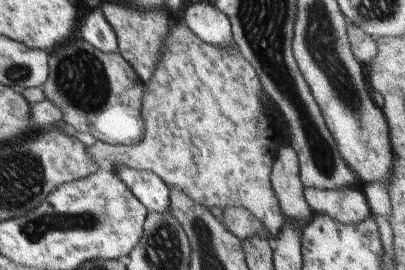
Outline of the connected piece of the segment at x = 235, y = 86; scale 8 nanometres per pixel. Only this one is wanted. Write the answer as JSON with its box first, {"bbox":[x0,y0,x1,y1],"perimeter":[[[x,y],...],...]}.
{"bbox":[88,18,287,242],"perimeter":[[[175,18],[174,24],[168,27],[166,35],[162,38],[162,51],[160,57],[154,66],[154,71],[149,77],[149,82],[143,82],[143,100],[141,100],[141,114],[143,114],[143,120],[145,120],[145,130],[143,130],[142,139],[137,144],[132,145],[118,145],[118,144],[107,144],[101,141],[94,141],[93,144],[88,146],[88,155],[92,156],[92,159],[97,163],[103,165],[111,165],[113,163],[122,164],[137,170],[146,170],[152,172],[155,176],[158,176],[163,184],[169,189],[179,189],[185,193],[191,200],[196,203],[203,205],[206,209],[220,208],[223,207],[241,207],[247,209],[260,224],[264,226],[266,233],[270,236],[269,242],[276,239],[282,222],[284,221],[283,212],[280,209],[277,197],[273,192],[272,186],[270,185],[270,170],[272,167],[272,160],[276,154],[276,150],[280,142],[286,141],[287,127],[285,124],[277,121],[279,118],[276,114],[273,114],[273,110],[266,109],[264,97],[267,99],[262,84],[258,79],[255,69],[250,66],[247,59],[238,51],[238,48],[226,49],[221,48],[217,45],[212,45],[197,38],[191,30],[186,27],[186,24],[181,18]]]}

